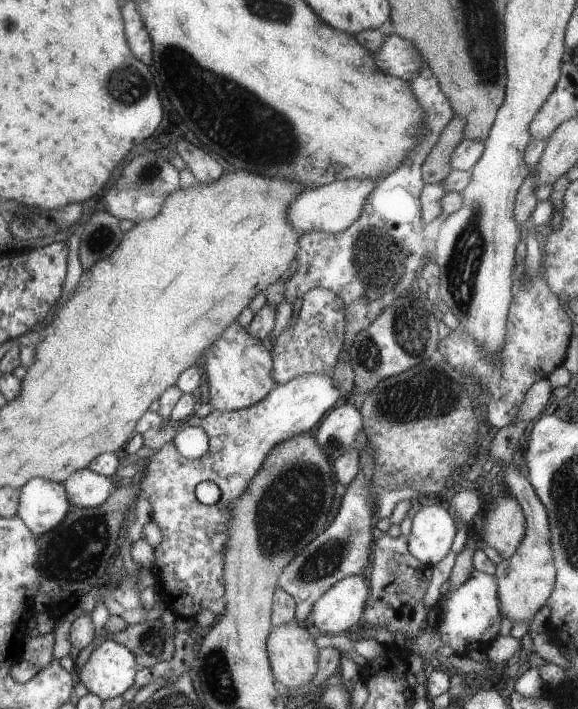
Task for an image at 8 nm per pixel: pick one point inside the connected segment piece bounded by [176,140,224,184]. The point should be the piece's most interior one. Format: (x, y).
(201, 163)

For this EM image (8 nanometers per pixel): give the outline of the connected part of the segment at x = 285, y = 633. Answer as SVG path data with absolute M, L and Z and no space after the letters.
M293 620L287 622L287 624L271 628L271 632L267 634L265 650L267 652L272 677L275 681L281 682L287 690L291 690L291 688L295 690L295 688L303 686L303 684L309 682L309 678L315 674L315 666L317 666L317 650L319 650L315 645L316 640L313 640L315 636L317 635L310 628L304 628L302 624L295 624Z

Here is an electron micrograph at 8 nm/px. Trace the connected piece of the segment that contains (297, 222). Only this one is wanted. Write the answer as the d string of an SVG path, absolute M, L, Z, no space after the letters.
M382 178L339 179L317 188L309 188L309 192L303 192L301 196L297 196L293 200L293 208L289 204L287 220L291 222L297 232L304 233L315 230L333 234L341 232L349 224L355 222L367 194L371 192L371 188L375 188L375 184L379 180Z

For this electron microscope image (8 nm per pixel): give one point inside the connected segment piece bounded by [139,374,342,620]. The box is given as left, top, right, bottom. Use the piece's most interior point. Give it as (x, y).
(189, 559)

